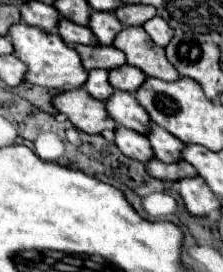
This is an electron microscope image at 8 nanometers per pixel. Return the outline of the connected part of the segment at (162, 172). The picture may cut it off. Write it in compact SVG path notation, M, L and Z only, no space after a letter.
M151 160L149 164L147 164L147 170L149 170L149 174L153 176L153 178L159 178L159 180L183 180L183 178L191 178L191 176L199 176L197 172L195 172L195 168L189 164L189 162L185 162L185 160L181 160L181 162L177 162L177 164L163 164L163 162L159 162L159 160Z

